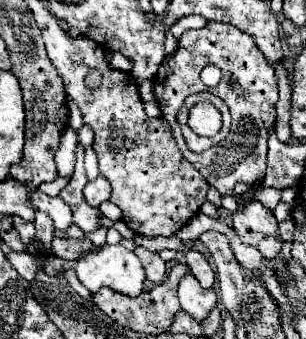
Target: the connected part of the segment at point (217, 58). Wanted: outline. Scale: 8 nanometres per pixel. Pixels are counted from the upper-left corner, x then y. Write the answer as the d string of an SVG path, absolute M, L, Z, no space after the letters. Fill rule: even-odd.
M208 21L206 27L198 31L186 31L178 39L178 51L166 57L166 61L160 65L154 77L154 95L162 111L162 117L170 123L174 131L176 143L184 159L188 159L208 181L208 185L216 187L220 195L232 195L232 189L238 181L252 185L254 181L264 179L266 141L276 119L274 107L278 101L278 85L274 75L274 63L264 61L264 55L256 49L252 37L240 33L240 29L236 29L234 25L218 21ZM206 65L216 65L222 71L222 79L216 87L206 87L200 79L200 73ZM196 91L210 91L218 95L230 107L232 115L232 127L228 137L220 145L214 145L204 153L192 153L184 145L184 137L180 133L180 127L176 125L176 113L182 101Z

